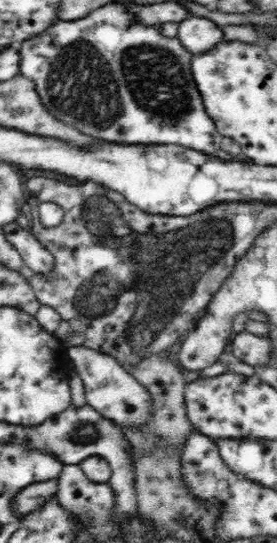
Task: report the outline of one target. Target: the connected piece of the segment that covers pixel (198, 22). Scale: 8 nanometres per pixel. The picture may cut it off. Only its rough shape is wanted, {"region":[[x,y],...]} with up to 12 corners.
{"region":[[208,18],[179,23],[177,37],[192,54],[213,49],[223,31]]}

